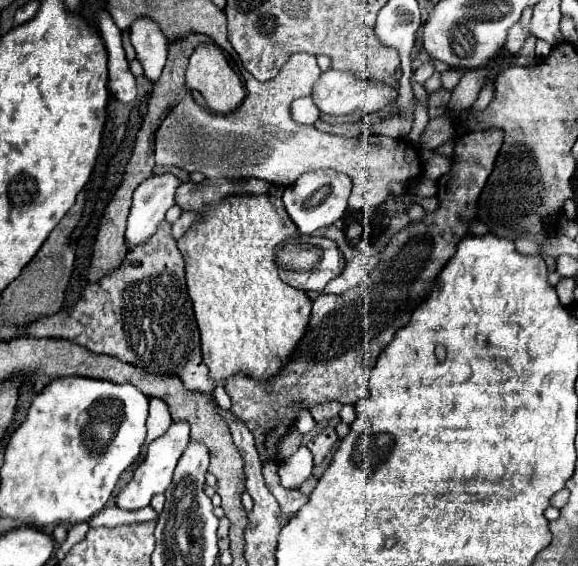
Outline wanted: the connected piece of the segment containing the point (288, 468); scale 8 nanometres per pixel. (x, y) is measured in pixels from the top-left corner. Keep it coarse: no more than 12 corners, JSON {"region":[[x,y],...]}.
{"region":[[300,446],[280,462],[280,484],[300,488],[312,474],[312,454]]}

